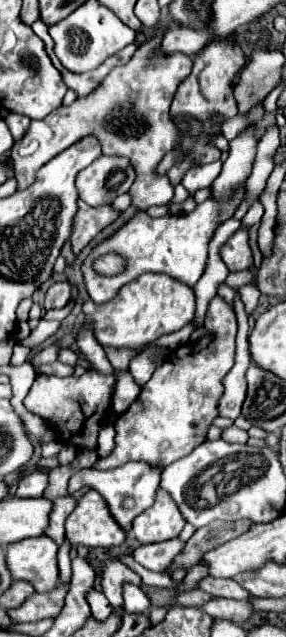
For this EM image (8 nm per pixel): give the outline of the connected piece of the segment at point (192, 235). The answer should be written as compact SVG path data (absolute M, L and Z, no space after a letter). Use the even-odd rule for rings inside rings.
M241 184L241 188L237 188L237 192L233 192L233 196L229 196L229 200L217 200L213 194L197 204L197 208L189 214L181 214L181 216L161 216L161 218L151 218L147 212L139 212L135 214L123 228L119 228L109 240L105 240L103 244L99 244L83 262L83 276L85 276L85 284L89 290L89 296L93 302L101 304L111 300L117 290L135 280L137 276L145 274L145 272L165 272L177 280L181 280L187 286L193 286L207 264L207 248L209 242L217 230L217 226L221 226L223 222L227 222L235 210L239 208L239 204L247 198L247 184ZM105 254L119 254L125 260L125 270L115 274L115 276L103 276L97 274L93 270L93 262L99 256Z

